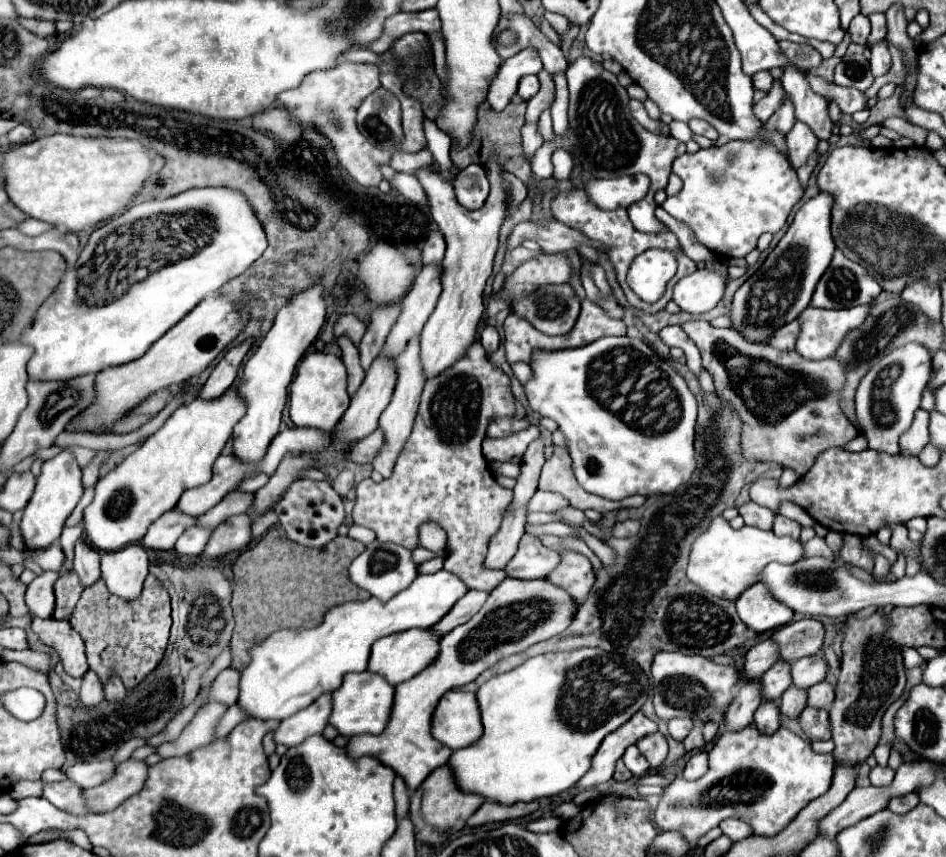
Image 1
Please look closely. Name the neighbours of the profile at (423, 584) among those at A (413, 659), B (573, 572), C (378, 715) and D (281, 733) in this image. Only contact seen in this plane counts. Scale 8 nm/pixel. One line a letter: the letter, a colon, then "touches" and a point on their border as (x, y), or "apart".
A: touches (389, 635)
B: apart
C: touches (348, 674)
D: touches (306, 706)

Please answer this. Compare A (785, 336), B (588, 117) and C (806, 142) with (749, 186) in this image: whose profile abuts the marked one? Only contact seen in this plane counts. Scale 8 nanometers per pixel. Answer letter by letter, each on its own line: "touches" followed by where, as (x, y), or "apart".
A: apart
B: touches (674, 160)
C: touches (790, 162)

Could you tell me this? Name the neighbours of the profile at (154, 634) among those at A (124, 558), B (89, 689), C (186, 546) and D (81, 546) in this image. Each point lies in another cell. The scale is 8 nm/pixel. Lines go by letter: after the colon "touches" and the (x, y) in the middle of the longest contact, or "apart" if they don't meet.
A: touches (119, 595)
B: touches (97, 675)
C: apart
D: touches (93, 583)

